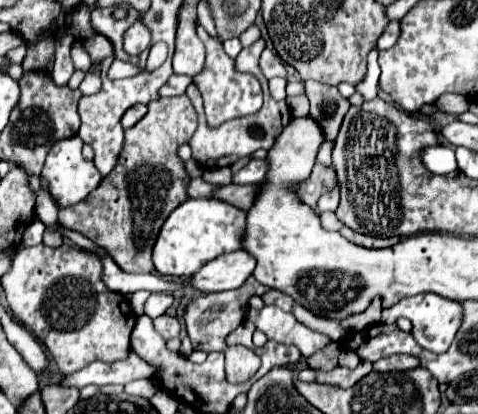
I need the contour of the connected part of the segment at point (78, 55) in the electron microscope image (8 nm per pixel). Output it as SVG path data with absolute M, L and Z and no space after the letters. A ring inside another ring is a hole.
M75 44L75 46L71 48L71 58L73 58L73 64L75 64L77 70L83 70L83 72L89 70L91 58L89 58L87 50L83 48L83 44Z

